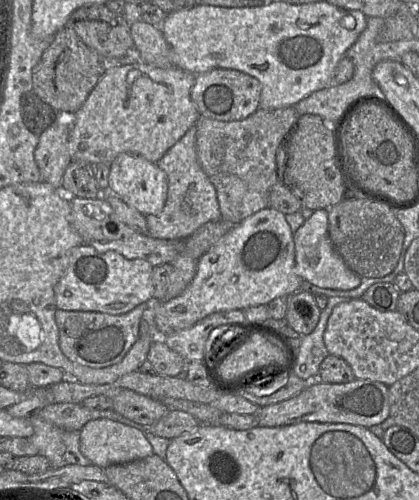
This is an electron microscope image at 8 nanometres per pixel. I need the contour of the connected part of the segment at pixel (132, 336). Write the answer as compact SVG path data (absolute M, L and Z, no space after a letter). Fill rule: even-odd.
M151 301L142 303L130 312L120 315L56 309L55 321L62 353L70 361L91 368L106 368L119 364L139 339L140 321L150 304Z

